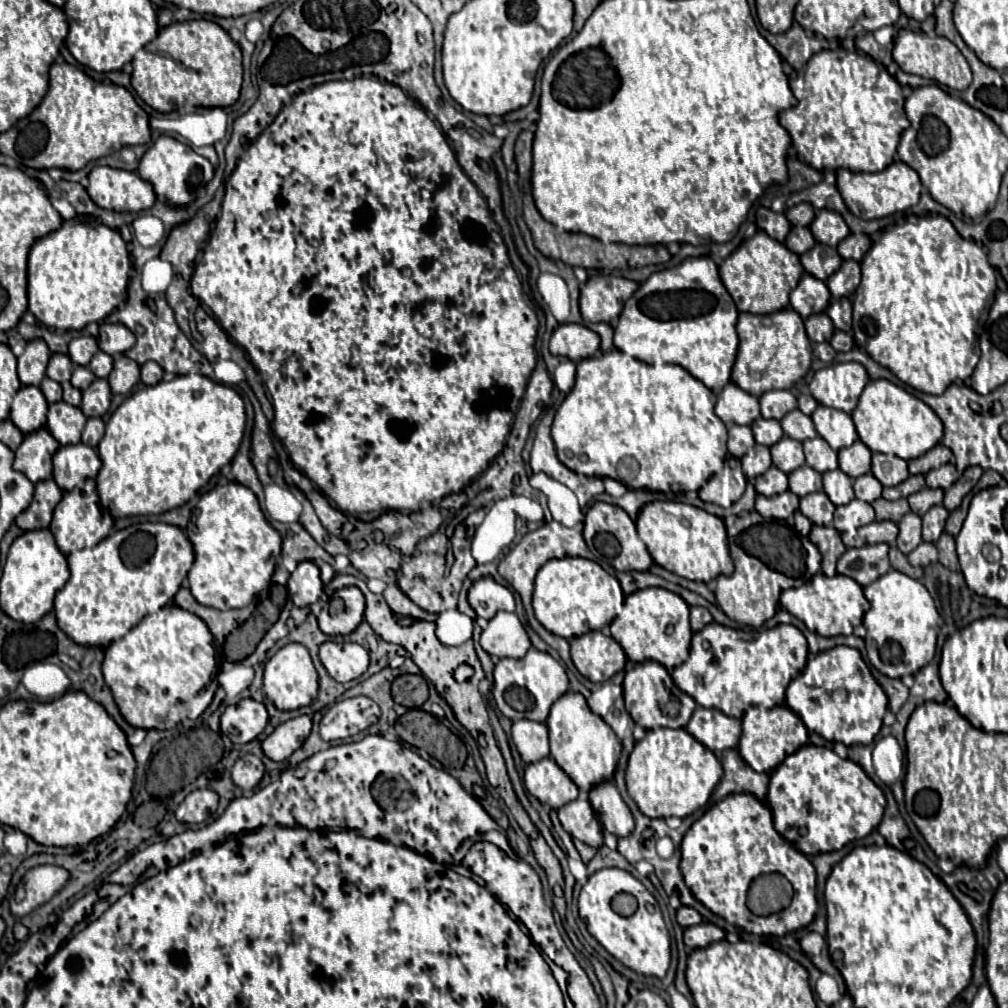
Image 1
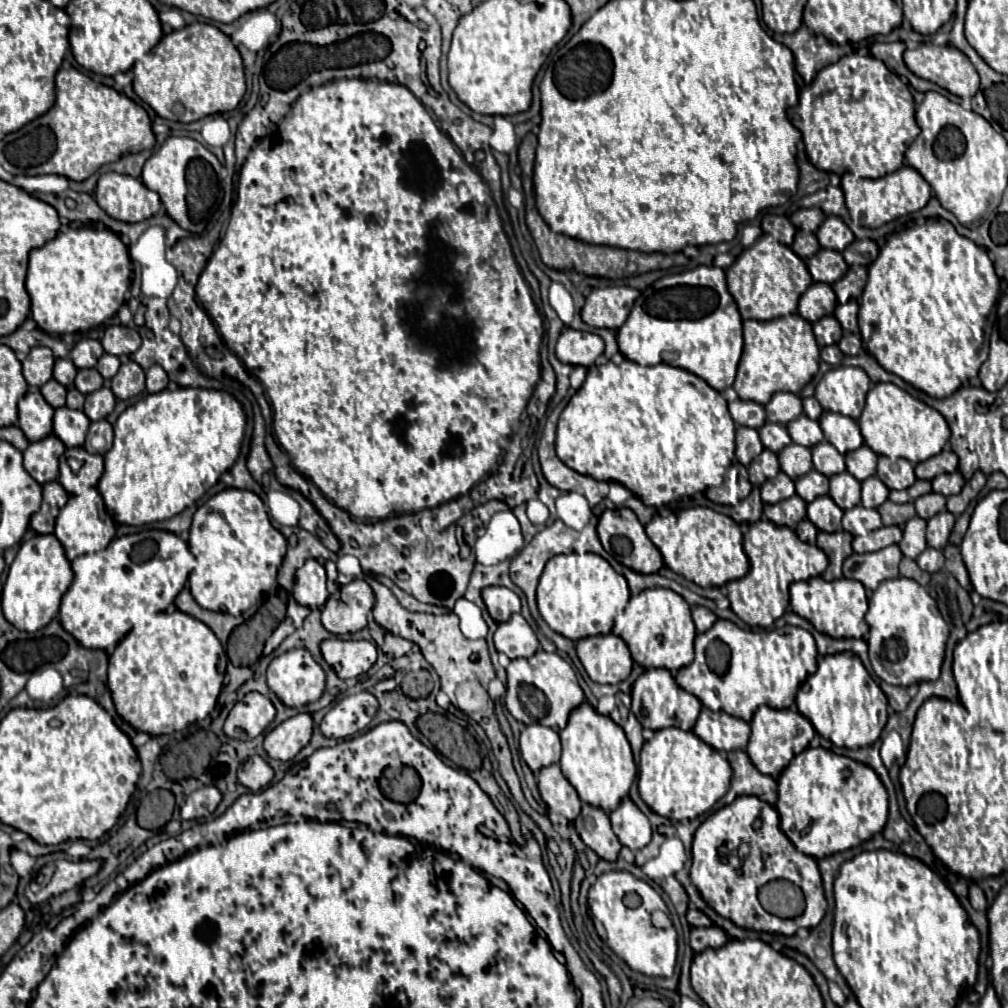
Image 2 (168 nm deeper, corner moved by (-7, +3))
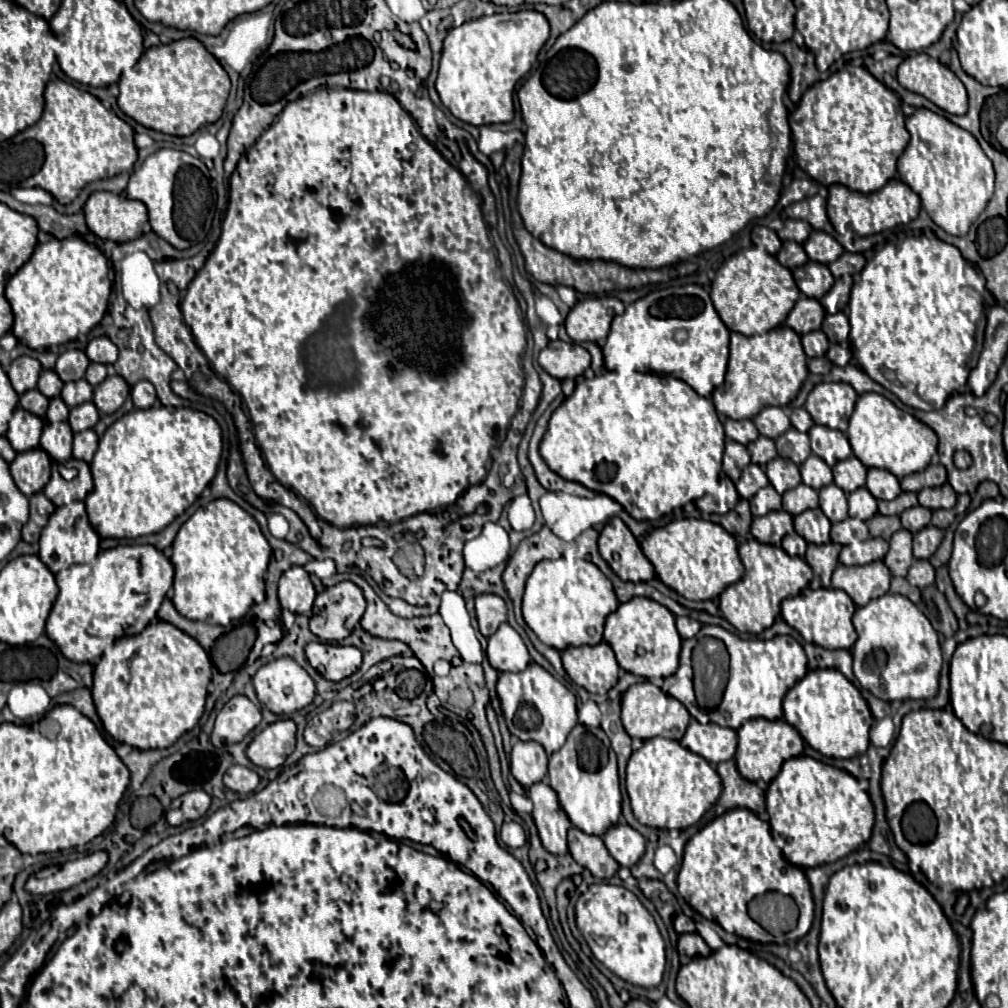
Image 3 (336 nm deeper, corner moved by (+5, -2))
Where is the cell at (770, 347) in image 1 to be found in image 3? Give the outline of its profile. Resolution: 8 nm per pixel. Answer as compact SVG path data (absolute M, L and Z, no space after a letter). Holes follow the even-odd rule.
M780 325L770 331L764 331L760 335L742 335L742 333L730 333L730 361L728 361L728 371L726 371L726 381L722 387L718 387L712 393L712 401L718 409L718 413L732 417L732 419L752 419L762 407L768 405L788 405L796 393L800 391L806 375L808 375L808 357L802 351L800 335L796 331L790 331L790 327Z

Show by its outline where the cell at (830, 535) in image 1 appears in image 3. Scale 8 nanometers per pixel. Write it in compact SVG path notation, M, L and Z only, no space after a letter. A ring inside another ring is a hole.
M822 543L822 545L808 545L806 561L810 563L813 570L813 578L809 587L811 589L829 588L831 586L832 571L838 565L842 545L840 543Z

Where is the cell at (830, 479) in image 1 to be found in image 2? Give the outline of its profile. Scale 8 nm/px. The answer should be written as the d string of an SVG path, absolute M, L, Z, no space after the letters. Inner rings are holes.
M848 472L830 476L830 498L834 498L834 502L842 510L858 506L860 504L860 482Z

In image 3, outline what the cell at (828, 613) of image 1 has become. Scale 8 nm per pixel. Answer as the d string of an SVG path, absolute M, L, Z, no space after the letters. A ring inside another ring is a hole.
M802 589L796 597L782 601L782 617L794 627L806 641L824 649L850 649L856 643L856 631L852 627L852 615L856 611L854 601L840 589Z

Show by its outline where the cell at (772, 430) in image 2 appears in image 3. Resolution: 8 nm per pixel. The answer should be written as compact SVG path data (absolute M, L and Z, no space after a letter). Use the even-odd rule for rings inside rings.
M760 435L754 443L748 443L746 447L748 447L750 455L752 455L752 461L758 463L758 465L766 465L770 459L776 457L776 445L774 445L774 441L768 439L768 437L764 437L764 435Z

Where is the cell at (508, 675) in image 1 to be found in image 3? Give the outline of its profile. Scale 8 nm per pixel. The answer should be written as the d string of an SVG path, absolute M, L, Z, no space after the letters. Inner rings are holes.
M534 661L520 673L500 673L496 693L510 733L522 741L538 741L548 753L558 751L570 729L578 723L576 697Z

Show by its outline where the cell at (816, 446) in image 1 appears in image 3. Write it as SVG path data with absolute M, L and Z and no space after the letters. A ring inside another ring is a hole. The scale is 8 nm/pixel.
M810 455L800 465L800 473L802 473L802 483L814 487L816 491L822 489L824 485L832 483L832 469L822 459L818 459L816 455Z

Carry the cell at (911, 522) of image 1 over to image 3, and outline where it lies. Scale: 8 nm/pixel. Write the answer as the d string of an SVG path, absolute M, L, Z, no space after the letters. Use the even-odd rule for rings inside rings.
M900 529L890 539L890 551L884 557L884 563L886 563L886 567L890 569L892 575L902 575L904 577L912 561L914 561L912 533L906 531L906 529Z

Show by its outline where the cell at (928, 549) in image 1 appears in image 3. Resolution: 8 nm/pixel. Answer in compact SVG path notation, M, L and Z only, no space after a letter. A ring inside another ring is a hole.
M916 559L912 563L912 567L908 569L906 579L910 581L910 585L924 589L924 587L928 587L928 585L934 583L934 567L926 559Z

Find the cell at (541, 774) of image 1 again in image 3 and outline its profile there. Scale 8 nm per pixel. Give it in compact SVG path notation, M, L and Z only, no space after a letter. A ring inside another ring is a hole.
M540 781L528 787L528 797L534 803L532 817L536 821L544 849L554 855L568 853L566 833L572 827L572 823L564 813L564 809L560 807L556 791L548 783Z

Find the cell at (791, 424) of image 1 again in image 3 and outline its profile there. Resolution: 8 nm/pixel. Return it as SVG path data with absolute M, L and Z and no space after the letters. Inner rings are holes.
M790 427L786 433L782 433L776 439L776 449L778 449L780 457L790 459L796 465L804 463L810 457L810 453L812 453L810 451L810 439L808 439L808 435L800 433L800 431L794 431L794 427Z

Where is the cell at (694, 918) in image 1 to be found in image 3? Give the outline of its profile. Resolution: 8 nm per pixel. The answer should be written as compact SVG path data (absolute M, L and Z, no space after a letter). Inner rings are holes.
M680 913L676 919L674 919L674 929L676 933L694 933L694 921L688 919L684 913Z

